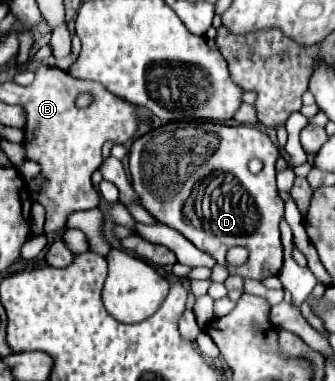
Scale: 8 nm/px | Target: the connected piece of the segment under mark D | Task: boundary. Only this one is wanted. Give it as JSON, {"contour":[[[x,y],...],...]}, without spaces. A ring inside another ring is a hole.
{"contour":[[[169,122],[143,134],[141,138],[135,138],[129,156],[131,172],[139,164],[139,172],[135,172],[139,202],[157,222],[181,232],[187,240],[209,252],[217,264],[223,266],[227,266],[225,254],[231,246],[245,246],[249,250],[249,260],[243,266],[231,266],[231,274],[249,276],[255,280],[279,274],[283,266],[283,246],[279,236],[283,200],[277,196],[275,186],[275,160],[279,158],[279,150],[265,132],[245,124],[223,126],[215,122]],[[251,158],[259,158],[263,162],[263,170],[259,174],[249,172],[247,164]]]}

